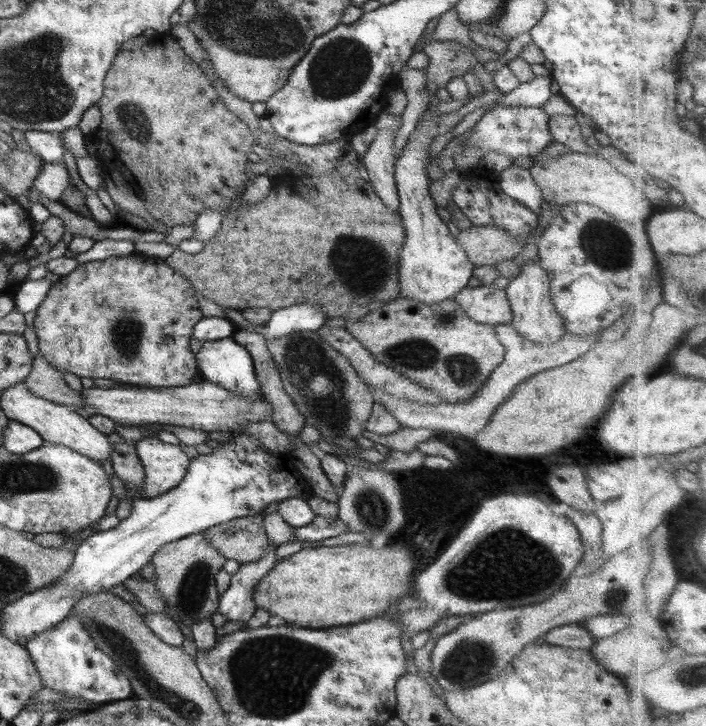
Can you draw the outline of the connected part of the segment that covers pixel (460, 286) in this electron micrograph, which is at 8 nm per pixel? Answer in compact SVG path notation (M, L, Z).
M428 112L422 116L415 132L408 138L402 154L395 161L394 179L399 195L399 215L406 230L406 240L400 249L398 259L398 288L402 298L412 298L424 304L438 304L442 300L454 299L456 294L466 288L473 276L474 264L468 254L460 248L451 232L437 212L437 205L430 196L428 188L430 178L426 174L426 165L430 158L431 134L439 118L444 114Z

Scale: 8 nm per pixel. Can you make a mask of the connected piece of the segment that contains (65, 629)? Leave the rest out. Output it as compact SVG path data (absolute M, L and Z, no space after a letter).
M70 614L69 619L50 630L34 634L34 638L30 638L25 647L36 666L35 670L43 688L66 694L66 700L75 698L103 706L116 700L134 697L130 682L120 671L118 663L94 644L94 638L75 615Z

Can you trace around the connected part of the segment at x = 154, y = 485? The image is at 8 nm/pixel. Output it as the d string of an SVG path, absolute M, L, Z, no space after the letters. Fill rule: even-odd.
M145 437L135 443L135 448L144 467L144 482L142 482L142 488L136 490L133 496L143 499L157 497L178 486L186 476L186 470L192 460L178 445L168 444L158 437Z

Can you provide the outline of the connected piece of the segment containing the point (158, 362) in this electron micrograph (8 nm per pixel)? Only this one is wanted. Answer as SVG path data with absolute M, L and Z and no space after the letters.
M134 252L126 256L112 256L103 260L80 263L74 271L61 277L48 290L42 304L36 308L33 327L38 336L37 354L42 355L50 365L62 372L68 371L70 374L79 377L93 379L109 378L114 380L116 384L134 385L135 387L174 388L176 386L188 386L188 384L194 382L196 374L199 374L196 357L190 349L190 340L194 325L198 324L202 317L203 314L198 304L198 294L183 274L180 274L178 270L174 270L164 258Z

